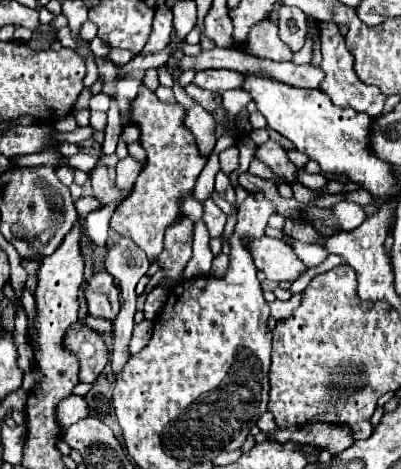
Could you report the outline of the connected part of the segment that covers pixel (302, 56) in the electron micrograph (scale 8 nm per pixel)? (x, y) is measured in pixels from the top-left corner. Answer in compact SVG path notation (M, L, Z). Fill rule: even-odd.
M307 36L307 42L305 46L293 54L293 62L295 64L309 64L311 62L311 56L313 56L313 38Z

